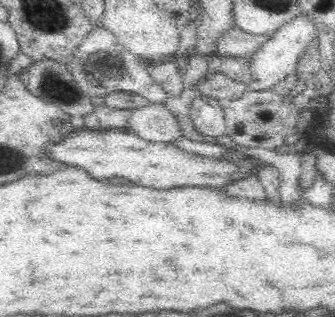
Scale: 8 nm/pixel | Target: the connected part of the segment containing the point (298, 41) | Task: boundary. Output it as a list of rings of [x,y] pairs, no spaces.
[[[304,16],[285,23],[272,37],[264,43],[248,60],[251,68],[251,81],[248,88],[256,91],[272,90],[278,83],[286,80],[298,67],[298,56],[306,43],[314,37],[314,25]]]

